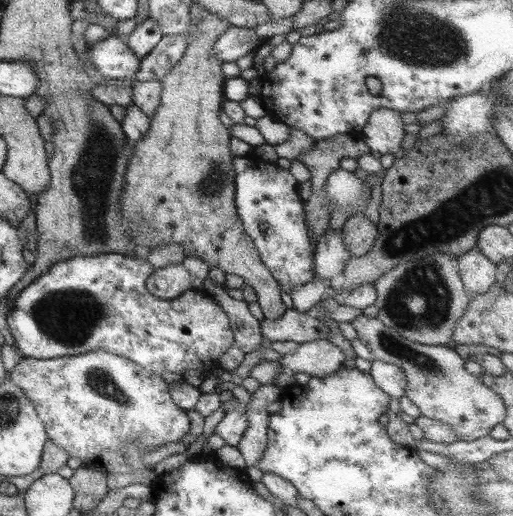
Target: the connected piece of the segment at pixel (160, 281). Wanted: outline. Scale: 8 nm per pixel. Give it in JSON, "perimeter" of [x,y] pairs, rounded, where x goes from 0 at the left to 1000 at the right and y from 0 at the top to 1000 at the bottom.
{"perimeter":[[[343,510],[302,521],[288,539],[287,552],[296,572],[312,579],[341,579],[361,562],[372,560],[376,541],[382,539],[359,514]]]}

